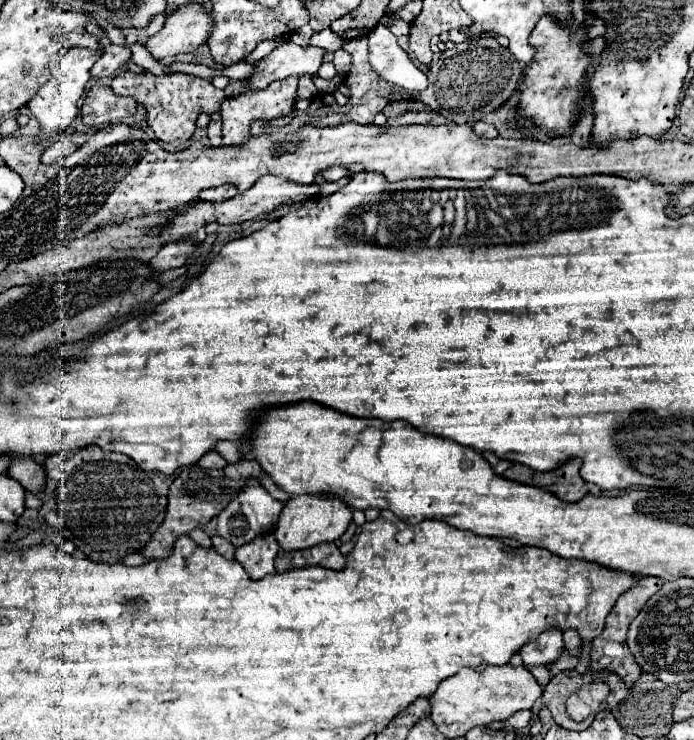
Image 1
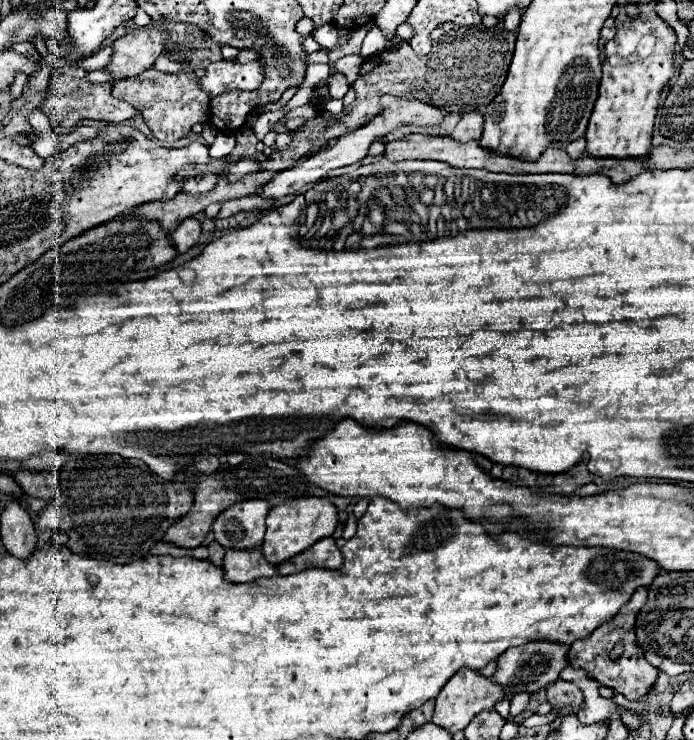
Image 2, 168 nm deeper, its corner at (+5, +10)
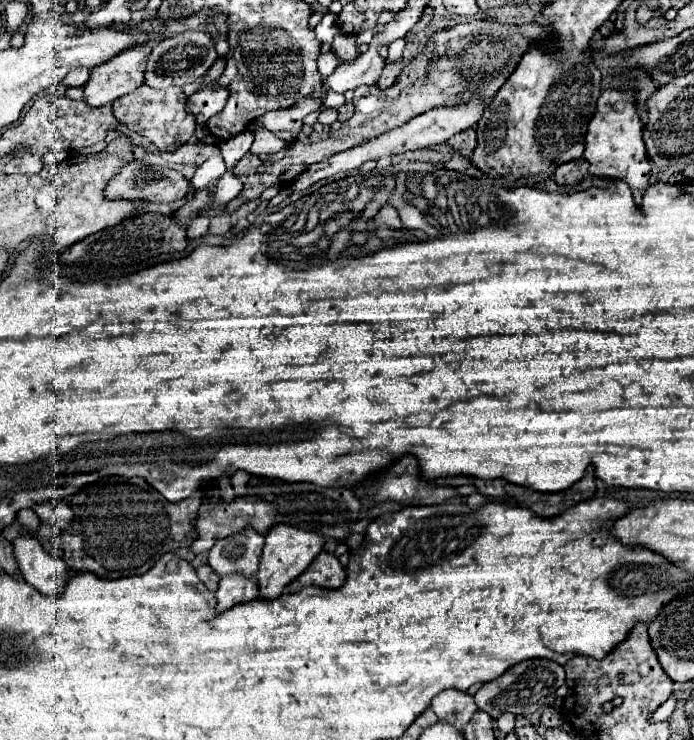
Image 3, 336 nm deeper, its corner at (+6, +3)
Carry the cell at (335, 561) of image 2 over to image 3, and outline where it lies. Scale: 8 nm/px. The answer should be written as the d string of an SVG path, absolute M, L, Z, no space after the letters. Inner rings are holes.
M321 552L309 568L299 574L291 584L285 586L285 592L299 592L305 586L319 586L319 588L339 588L345 582L345 570L337 556L329 552Z

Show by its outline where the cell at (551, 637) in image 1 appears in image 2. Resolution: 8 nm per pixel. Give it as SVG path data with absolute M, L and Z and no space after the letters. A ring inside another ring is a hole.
M530 641L524 647L512 647L512 649L508 649L498 659L496 673L492 675L492 681L498 681L498 685L508 693L508 697L504 697L504 701L498 701L494 709L504 719L508 719L508 707L510 707L510 697L512 695L522 693L522 691L534 695L540 689L546 689L548 685L552 685L558 679L560 671L568 665L566 653L568 653L566 645L558 645L558 643L550 643L550 641Z

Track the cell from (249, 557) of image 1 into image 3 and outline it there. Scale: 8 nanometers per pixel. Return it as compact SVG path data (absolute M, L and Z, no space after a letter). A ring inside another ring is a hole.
M239 572L221 576L219 588L217 588L217 612L227 610L235 604L253 600L259 596L259 586L253 578L241 576Z

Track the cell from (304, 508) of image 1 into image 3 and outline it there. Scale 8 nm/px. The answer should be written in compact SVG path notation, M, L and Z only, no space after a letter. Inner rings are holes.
M275 524L273 528L269 528L269 532L265 534L265 546L259 562L259 572L257 572L257 582L261 590L259 596L261 598L281 596L285 584L295 580L311 564L311 560L323 550L323 542L325 538L321 534L313 530L295 528L291 524Z

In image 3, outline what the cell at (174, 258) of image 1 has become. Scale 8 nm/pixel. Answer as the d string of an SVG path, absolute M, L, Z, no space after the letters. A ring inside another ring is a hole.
M197 216L197 218L189 224L189 228L187 228L187 238L189 238L189 240L199 238L199 236L207 234L207 228L209 228L209 216Z

